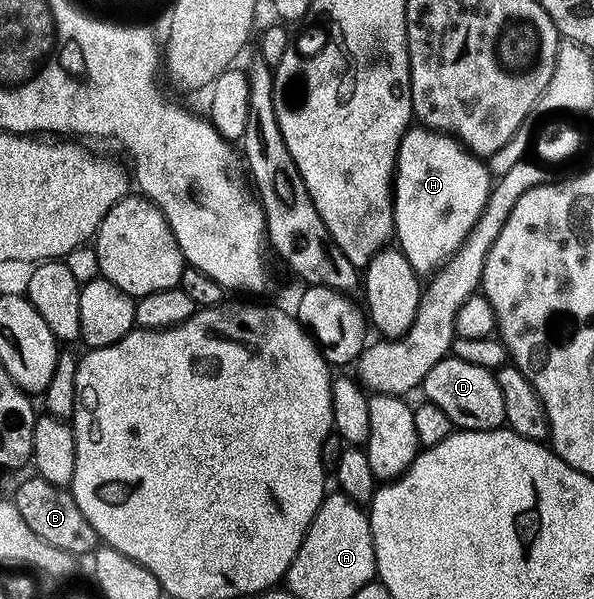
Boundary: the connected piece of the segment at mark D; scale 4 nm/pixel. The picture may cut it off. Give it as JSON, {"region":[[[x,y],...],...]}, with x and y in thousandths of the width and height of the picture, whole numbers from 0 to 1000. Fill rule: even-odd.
{"region":[[[753,596],[727,609],[709,646],[717,659],[715,671],[747,683],[766,715],[779,720],[835,720],[852,706],[848,661],[827,614],[795,609],[795,603]]]}

